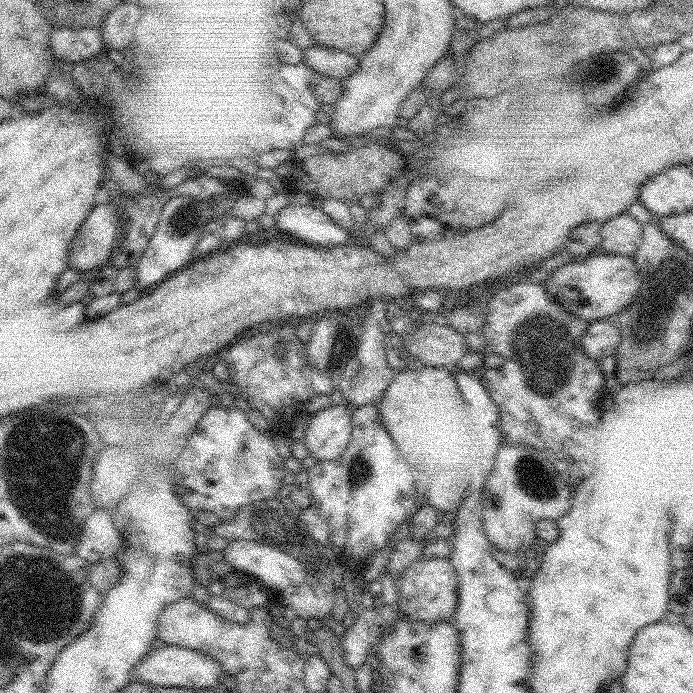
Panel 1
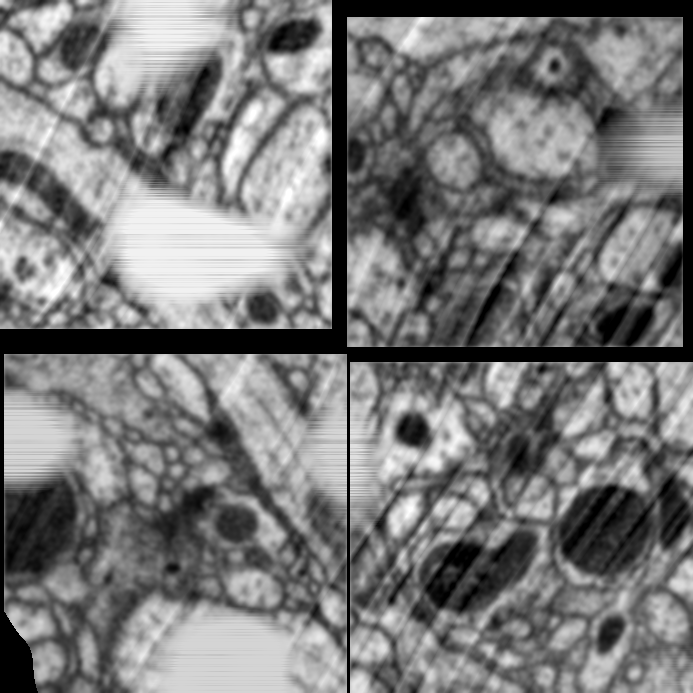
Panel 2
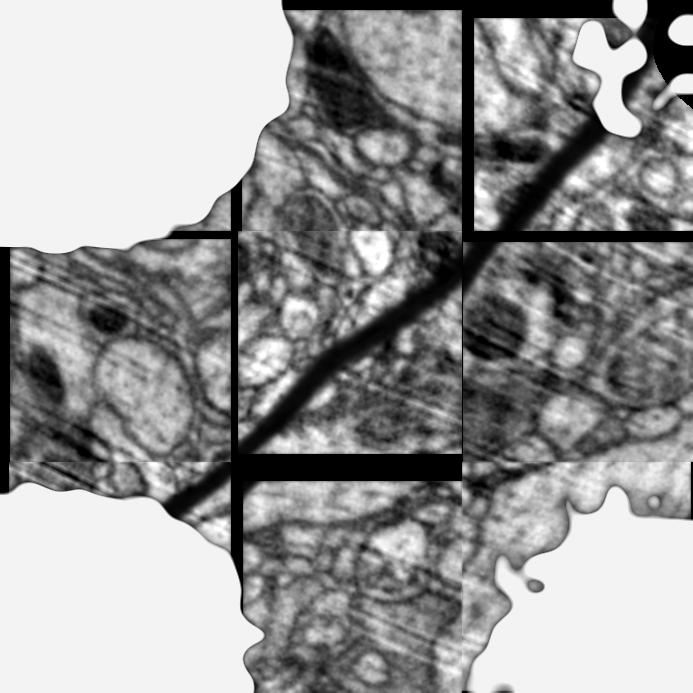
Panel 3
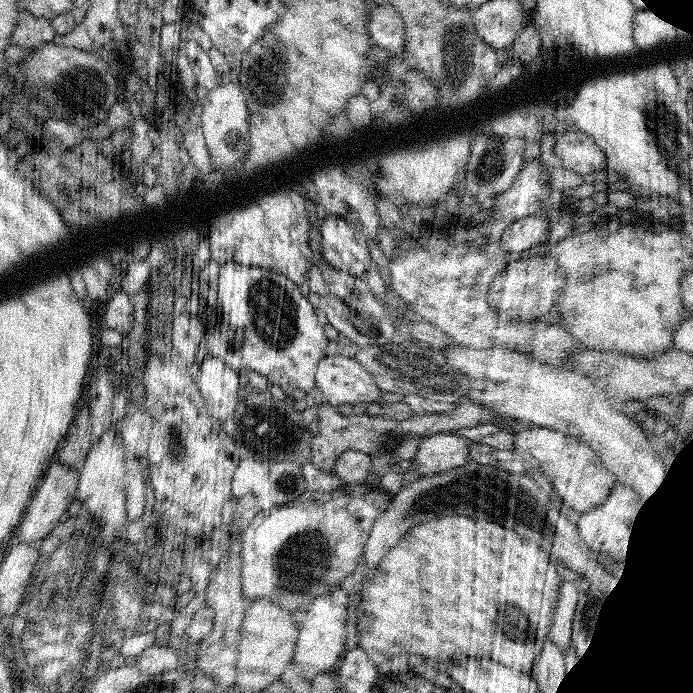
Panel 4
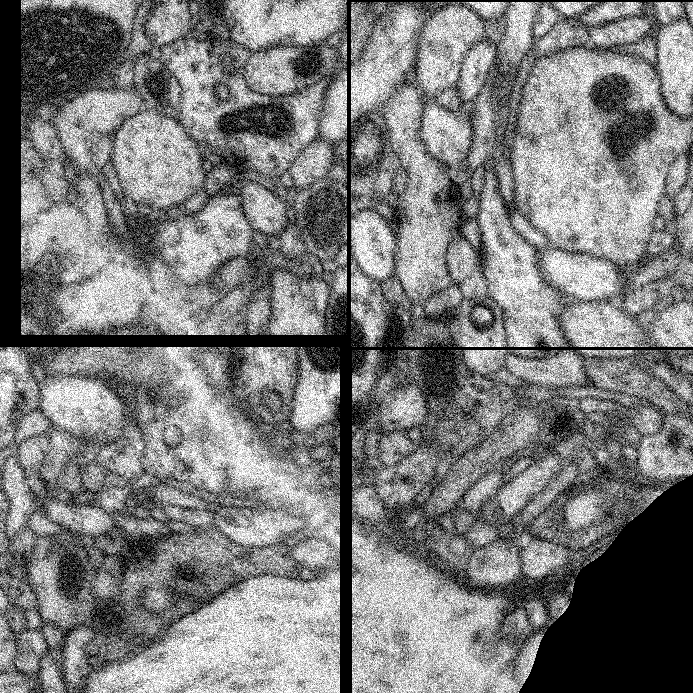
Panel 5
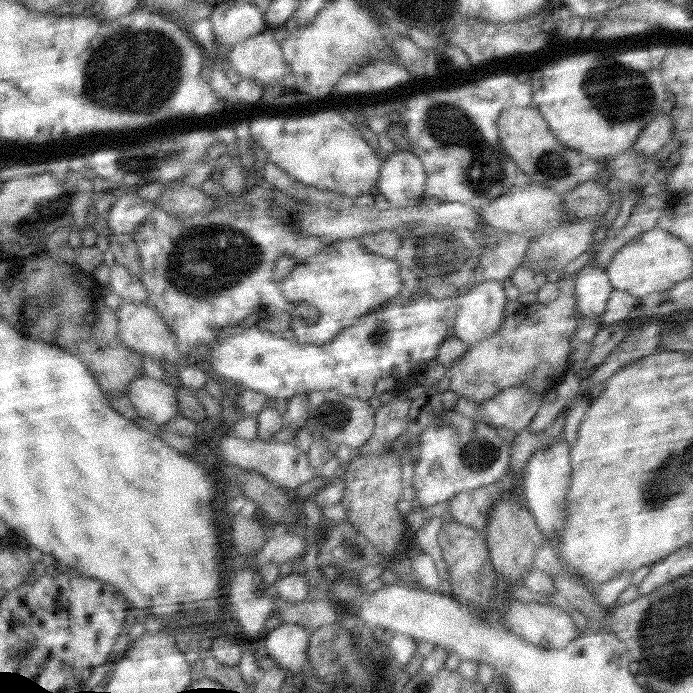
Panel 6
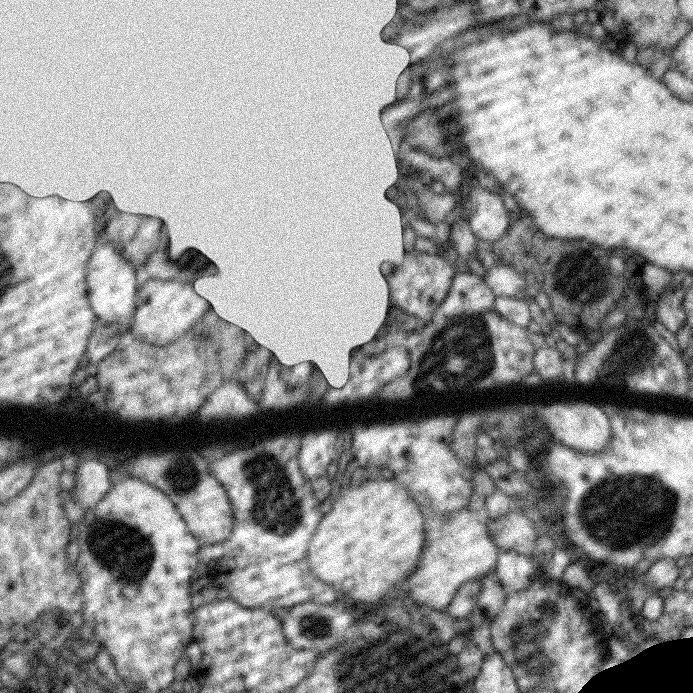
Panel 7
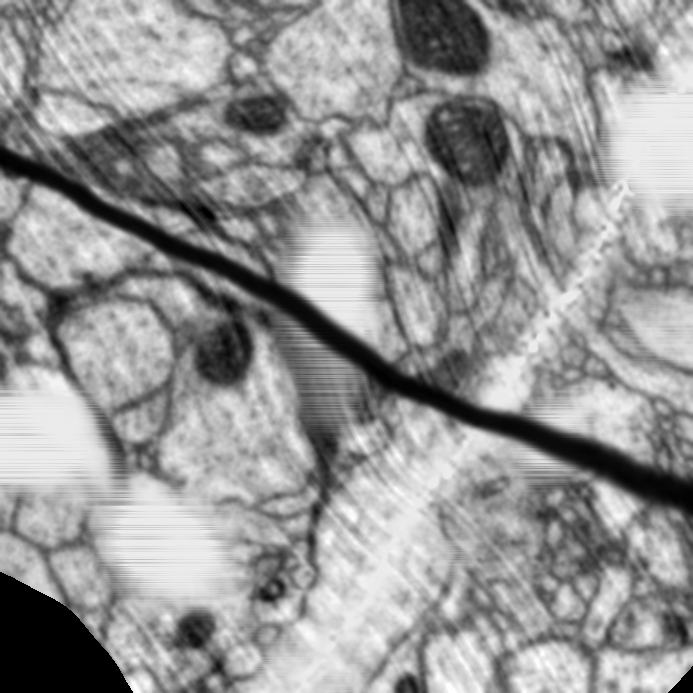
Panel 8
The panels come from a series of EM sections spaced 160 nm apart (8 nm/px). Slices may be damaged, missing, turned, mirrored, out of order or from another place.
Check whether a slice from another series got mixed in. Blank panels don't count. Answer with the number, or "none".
8

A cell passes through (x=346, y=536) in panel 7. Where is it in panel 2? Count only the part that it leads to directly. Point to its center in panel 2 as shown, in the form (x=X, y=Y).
(x=282, y=193)

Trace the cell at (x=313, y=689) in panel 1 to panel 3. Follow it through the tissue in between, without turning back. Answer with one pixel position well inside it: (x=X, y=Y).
(x=318, y=175)

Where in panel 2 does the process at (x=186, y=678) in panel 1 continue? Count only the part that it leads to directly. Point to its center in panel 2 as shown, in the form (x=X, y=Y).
(x=631, y=380)

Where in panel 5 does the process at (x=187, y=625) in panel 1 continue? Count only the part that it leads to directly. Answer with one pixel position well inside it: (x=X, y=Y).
(x=461, y=260)

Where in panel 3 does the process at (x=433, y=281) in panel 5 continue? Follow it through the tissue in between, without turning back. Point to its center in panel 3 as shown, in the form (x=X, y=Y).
(x=453, y=230)

